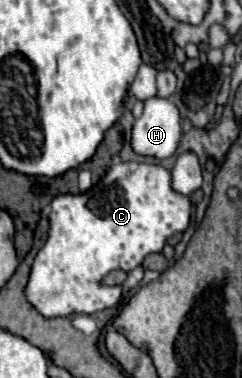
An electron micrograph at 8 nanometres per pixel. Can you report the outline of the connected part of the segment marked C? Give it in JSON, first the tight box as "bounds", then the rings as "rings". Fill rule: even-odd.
{"bounds":[25,162,191,316],"rings":[[[114,162],[107,174],[95,186],[83,194],[61,194],[51,202],[49,214],[49,238],[45,246],[33,260],[29,284],[25,288],[27,300],[45,316],[71,316],[71,314],[95,314],[105,308],[113,308],[121,302],[123,288],[121,286],[105,286],[103,278],[111,270],[133,270],[141,266],[143,258],[153,252],[161,252],[167,238],[185,232],[191,222],[191,200],[173,192],[171,172],[157,164],[141,164],[141,162]]]}

